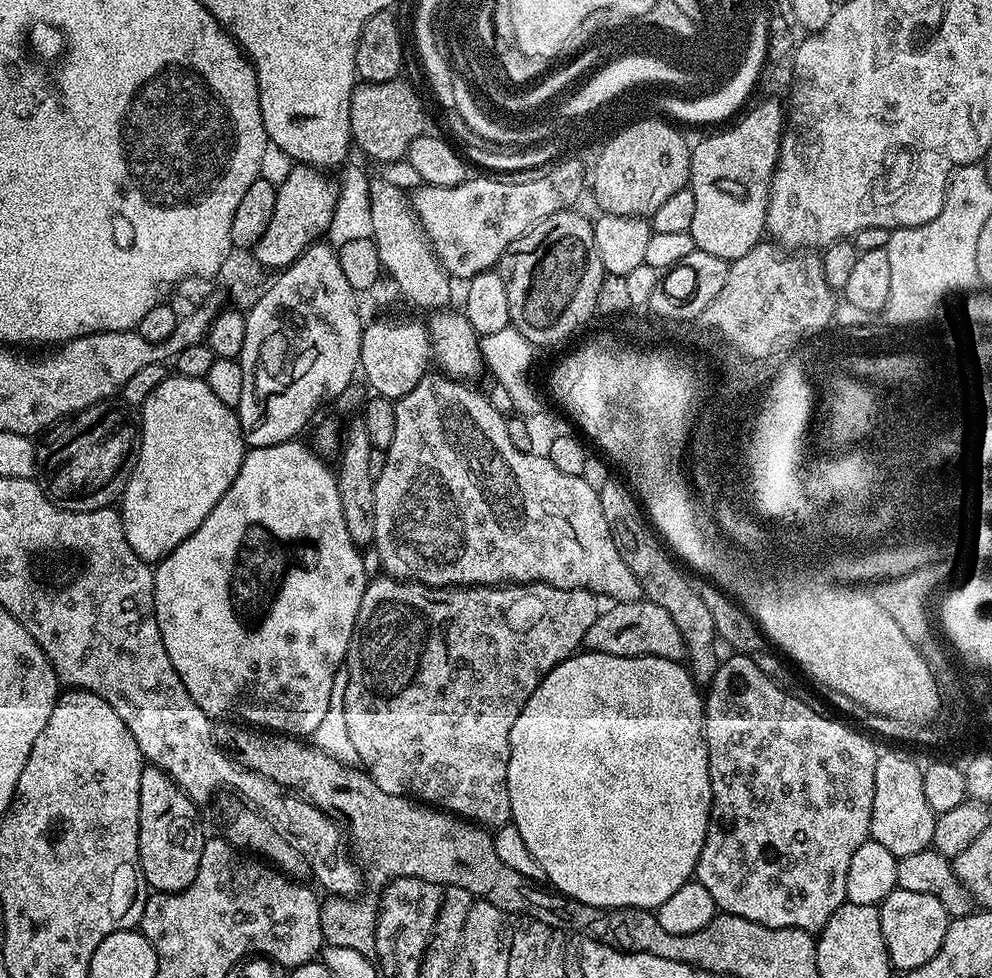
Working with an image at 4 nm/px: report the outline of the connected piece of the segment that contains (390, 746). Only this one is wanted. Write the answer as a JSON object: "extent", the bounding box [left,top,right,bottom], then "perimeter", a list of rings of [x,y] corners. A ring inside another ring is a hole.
{"extent":[346,574,601,830],"perimeter":[[[380,574],[377,580],[376,577],[369,579],[362,594],[362,606],[358,606],[358,618],[354,622],[346,657],[346,730],[350,730],[354,750],[358,750],[359,763],[366,769],[371,780],[382,786],[382,790],[386,790],[386,794],[407,796],[417,802],[451,812],[488,830],[495,830],[509,823],[512,811],[508,793],[508,763],[510,730],[514,730],[514,718],[518,718],[530,694],[538,690],[542,678],[546,678],[546,674],[550,674],[554,666],[567,660],[584,644],[590,626],[594,626],[601,611],[601,597],[595,592],[587,592],[585,588],[555,588],[549,584],[474,584],[458,588],[432,588],[414,580],[395,580],[387,574]]]}

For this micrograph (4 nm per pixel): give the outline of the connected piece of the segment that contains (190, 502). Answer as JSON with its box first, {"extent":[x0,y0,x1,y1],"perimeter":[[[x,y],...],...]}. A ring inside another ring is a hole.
{"extent":[118,374,246,562],"perimeter":[[[169,374],[139,409],[138,427],[140,447],[136,465],[118,501],[118,511],[130,550],[134,550],[138,558],[159,562],[206,522],[210,510],[214,510],[222,494],[230,490],[244,461],[246,445],[240,433],[239,415],[214,395],[207,379],[198,377]]]}

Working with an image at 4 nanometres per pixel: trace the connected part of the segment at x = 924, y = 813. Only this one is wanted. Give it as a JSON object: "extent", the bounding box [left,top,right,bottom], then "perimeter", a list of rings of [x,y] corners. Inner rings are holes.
{"extent":[870,751,938,858],"perimeter":[[[881,751],[874,770],[874,806],[870,818],[871,839],[882,842],[897,858],[918,854],[932,847],[938,813],[926,802],[924,768],[900,752]]]}

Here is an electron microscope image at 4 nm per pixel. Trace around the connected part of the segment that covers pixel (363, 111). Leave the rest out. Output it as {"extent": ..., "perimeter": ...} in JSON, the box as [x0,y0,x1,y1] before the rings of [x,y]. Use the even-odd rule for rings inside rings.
{"extent":[350,78,426,161],"perimeter":[[[404,78],[382,83],[359,83],[353,88],[350,102],[353,143],[374,160],[401,161],[407,155],[409,142],[425,133],[426,109],[425,102]]]}

